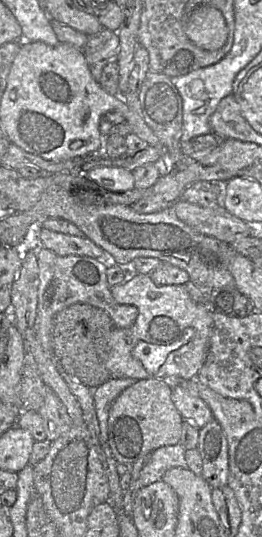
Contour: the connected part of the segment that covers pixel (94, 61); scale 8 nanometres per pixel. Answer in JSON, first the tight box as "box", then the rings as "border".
{"box":[83,28,120,81],"border":[[[103,28],[99,32],[89,35],[83,54],[96,81],[100,80],[105,65],[116,61],[119,50],[120,41],[117,32]]]}

